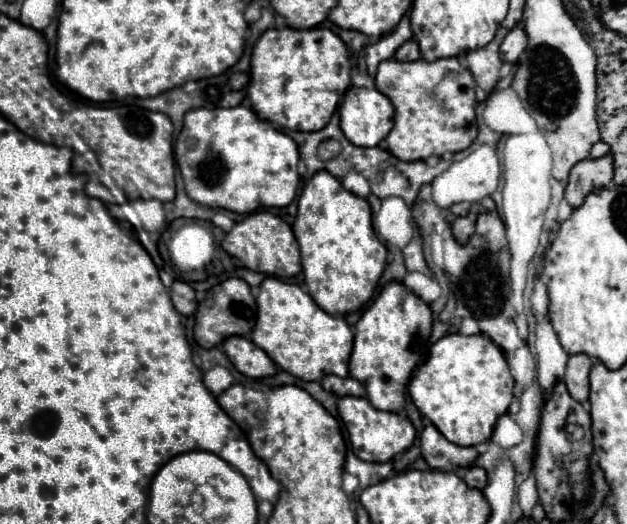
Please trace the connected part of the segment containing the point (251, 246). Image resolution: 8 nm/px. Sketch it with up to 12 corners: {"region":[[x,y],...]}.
{"region":[[255,212],[221,246],[253,272],[301,272],[291,226]]}

